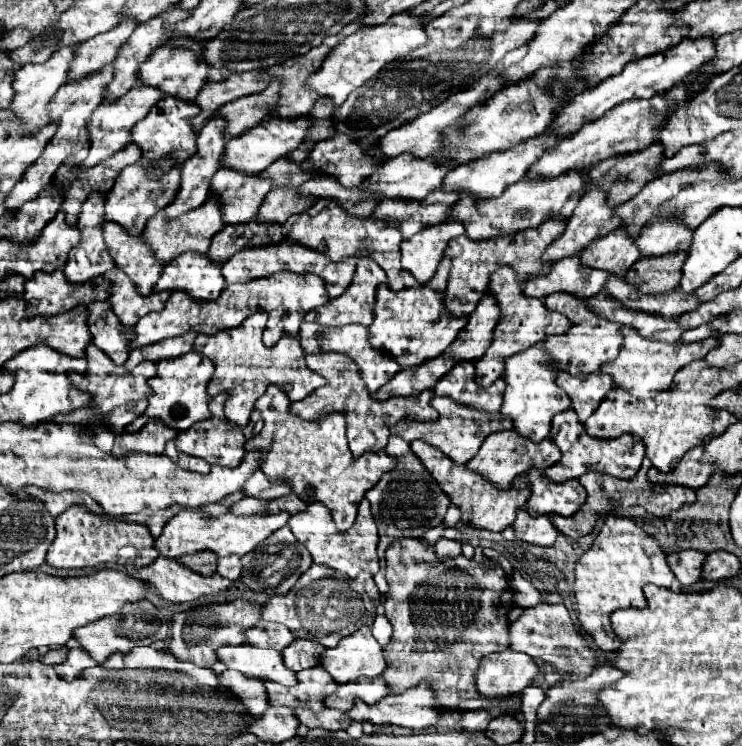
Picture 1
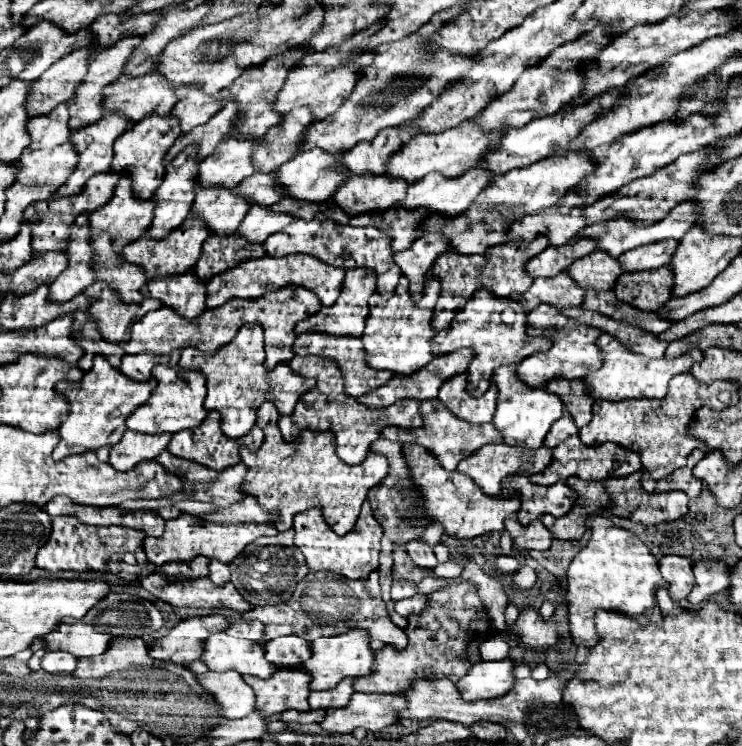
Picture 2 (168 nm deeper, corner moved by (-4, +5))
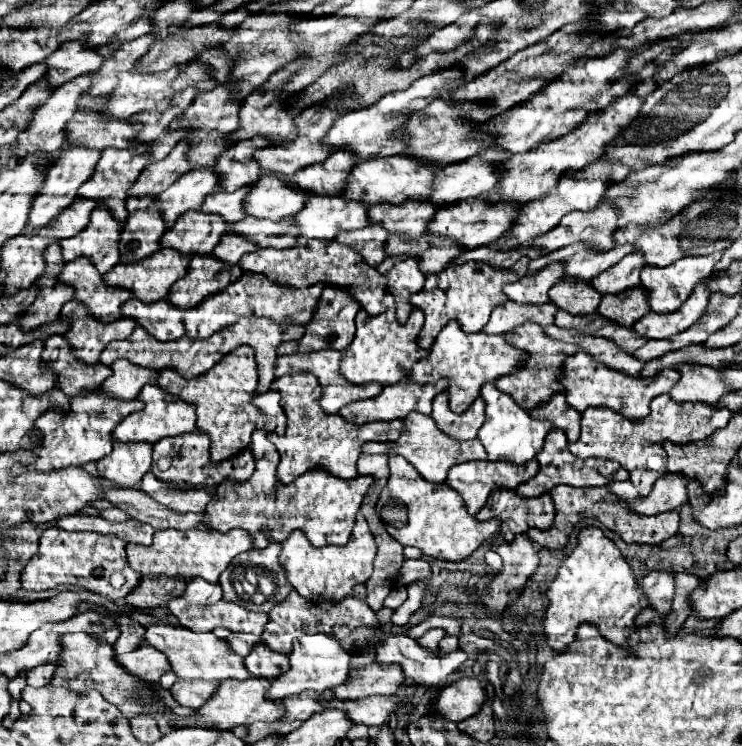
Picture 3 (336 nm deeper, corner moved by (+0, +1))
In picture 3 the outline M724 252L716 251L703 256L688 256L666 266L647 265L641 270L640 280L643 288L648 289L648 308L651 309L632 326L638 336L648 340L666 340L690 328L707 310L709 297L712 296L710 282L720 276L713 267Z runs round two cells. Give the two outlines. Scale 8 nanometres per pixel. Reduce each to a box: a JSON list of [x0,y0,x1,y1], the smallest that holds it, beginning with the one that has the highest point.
[[640,251,724,315],[632,272,720,340]]

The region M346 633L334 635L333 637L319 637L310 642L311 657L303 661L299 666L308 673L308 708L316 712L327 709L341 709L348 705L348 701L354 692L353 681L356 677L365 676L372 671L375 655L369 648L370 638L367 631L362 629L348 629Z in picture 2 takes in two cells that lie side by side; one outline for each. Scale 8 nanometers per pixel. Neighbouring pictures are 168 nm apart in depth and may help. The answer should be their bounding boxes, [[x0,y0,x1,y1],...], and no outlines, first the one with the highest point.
[[299,629,375,691],[307,678,354,712]]

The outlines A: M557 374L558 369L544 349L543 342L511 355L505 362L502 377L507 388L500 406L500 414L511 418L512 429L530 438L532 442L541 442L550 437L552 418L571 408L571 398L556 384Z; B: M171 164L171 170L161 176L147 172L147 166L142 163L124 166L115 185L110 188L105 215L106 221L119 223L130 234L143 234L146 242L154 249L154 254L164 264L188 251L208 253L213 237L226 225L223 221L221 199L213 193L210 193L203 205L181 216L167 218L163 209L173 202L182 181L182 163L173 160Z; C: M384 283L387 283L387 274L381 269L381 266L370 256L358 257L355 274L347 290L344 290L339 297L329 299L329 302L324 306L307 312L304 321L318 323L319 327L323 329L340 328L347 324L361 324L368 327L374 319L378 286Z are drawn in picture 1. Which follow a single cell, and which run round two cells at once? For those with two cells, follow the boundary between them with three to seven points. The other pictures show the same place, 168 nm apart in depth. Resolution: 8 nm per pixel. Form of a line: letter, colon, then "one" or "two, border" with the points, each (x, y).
A: one
B: two, border (162, 210), (159, 210), (146, 223), (142, 233)
C: one

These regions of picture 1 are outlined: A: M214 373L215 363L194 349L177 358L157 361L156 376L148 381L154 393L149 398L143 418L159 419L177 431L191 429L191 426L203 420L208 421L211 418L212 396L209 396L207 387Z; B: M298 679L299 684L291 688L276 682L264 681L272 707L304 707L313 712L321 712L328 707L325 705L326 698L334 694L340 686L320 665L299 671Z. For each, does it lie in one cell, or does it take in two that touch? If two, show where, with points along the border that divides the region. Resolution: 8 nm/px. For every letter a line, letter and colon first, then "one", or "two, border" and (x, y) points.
A: one
B: one

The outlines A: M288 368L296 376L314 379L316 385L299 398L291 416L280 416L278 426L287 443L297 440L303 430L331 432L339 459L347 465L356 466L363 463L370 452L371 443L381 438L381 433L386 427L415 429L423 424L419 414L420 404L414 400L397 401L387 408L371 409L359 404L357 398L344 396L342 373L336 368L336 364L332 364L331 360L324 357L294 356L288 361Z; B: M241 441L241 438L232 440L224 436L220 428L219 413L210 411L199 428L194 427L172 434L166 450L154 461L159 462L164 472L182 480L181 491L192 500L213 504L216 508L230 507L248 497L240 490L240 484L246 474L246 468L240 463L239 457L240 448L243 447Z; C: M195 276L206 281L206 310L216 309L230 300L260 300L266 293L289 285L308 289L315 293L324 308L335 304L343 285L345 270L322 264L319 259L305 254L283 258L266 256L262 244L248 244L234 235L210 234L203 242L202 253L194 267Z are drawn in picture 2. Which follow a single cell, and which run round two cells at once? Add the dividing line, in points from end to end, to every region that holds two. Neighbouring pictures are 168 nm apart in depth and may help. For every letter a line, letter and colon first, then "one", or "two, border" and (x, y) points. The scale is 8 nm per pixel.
A: one
B: two, border (166, 450), (172, 455), (192, 460), (215, 471), (221, 471), (237, 462), (239, 463)
C: two, border (265, 256), (247, 259), (236, 267), (212, 276), (206, 281)

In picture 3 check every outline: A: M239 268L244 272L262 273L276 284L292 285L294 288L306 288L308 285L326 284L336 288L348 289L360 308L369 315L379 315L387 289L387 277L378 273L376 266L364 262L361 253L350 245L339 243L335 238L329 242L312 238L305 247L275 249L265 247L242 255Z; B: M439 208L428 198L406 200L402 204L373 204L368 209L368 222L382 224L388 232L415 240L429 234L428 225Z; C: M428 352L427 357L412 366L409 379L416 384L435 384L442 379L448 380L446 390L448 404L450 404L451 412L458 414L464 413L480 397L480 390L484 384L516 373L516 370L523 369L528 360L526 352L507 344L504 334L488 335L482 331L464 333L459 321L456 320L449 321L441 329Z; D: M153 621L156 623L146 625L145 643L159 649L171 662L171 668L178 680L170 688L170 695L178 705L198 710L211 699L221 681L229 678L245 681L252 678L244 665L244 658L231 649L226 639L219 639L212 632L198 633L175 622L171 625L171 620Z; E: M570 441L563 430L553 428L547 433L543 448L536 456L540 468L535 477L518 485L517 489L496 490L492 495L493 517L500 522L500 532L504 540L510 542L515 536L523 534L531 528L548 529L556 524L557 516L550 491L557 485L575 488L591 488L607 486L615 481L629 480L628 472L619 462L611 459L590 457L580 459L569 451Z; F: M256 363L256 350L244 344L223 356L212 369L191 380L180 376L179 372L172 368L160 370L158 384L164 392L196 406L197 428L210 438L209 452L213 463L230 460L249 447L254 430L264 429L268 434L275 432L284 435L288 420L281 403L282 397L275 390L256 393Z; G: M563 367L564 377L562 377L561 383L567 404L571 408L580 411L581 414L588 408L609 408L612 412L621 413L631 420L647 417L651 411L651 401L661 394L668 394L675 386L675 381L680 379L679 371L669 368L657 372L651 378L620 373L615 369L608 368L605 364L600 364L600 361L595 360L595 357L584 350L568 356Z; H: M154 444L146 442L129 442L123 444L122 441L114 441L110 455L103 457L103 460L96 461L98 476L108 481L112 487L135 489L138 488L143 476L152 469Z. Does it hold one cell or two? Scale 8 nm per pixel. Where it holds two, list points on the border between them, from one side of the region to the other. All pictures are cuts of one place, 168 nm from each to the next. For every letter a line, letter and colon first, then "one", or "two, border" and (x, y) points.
A: one
B: one
C: one
D: two, border (178, 678), (203, 678), (220, 681)
E: two, border (513, 490), (519, 495), (527, 497), (539, 496), (544, 492), (549, 493)
F: one
G: one
H: one

